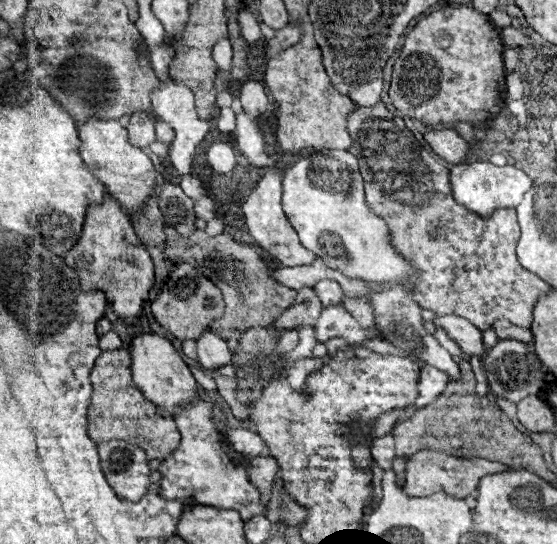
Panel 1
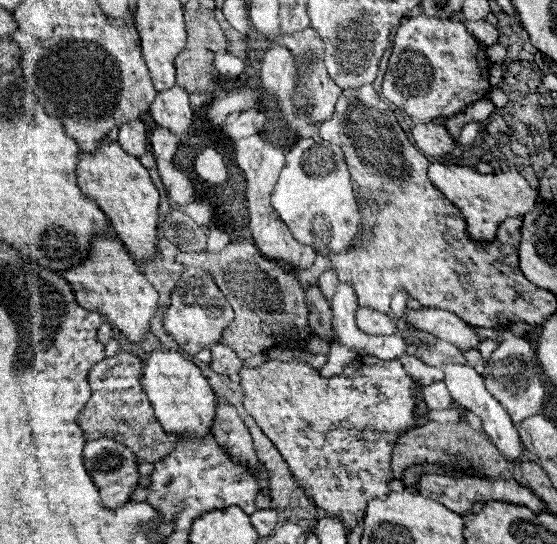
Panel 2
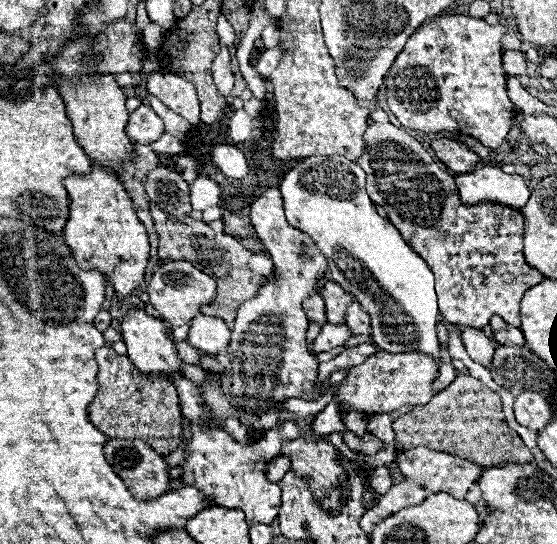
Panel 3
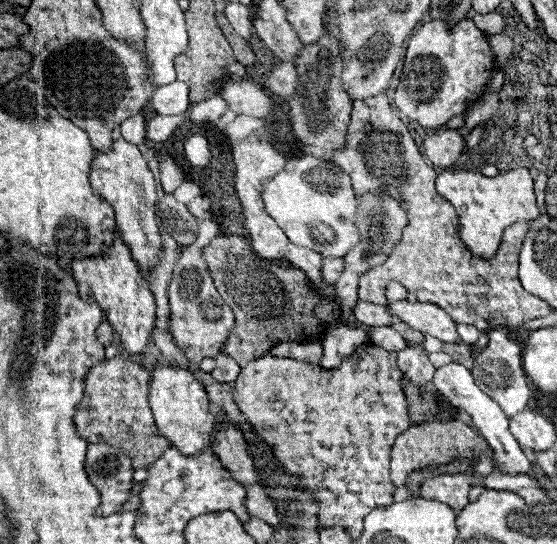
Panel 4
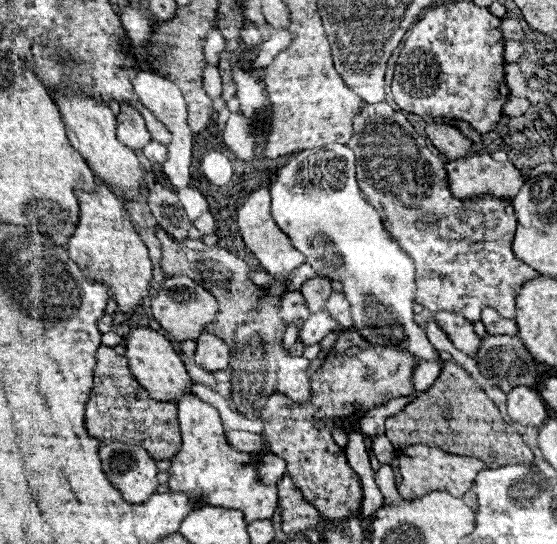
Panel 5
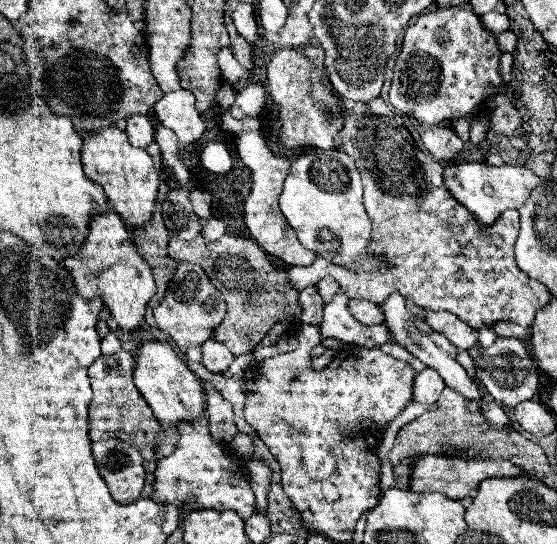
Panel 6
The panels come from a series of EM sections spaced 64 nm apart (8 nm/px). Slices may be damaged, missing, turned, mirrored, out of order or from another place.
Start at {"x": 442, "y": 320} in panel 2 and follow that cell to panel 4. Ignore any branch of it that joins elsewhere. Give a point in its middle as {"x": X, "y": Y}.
{"x": 428, "y": 318}

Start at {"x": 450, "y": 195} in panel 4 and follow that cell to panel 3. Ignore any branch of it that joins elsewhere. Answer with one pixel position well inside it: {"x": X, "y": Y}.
{"x": 489, "y": 185}

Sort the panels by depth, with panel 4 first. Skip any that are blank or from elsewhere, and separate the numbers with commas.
4, 2, 6, 1, 5, 3

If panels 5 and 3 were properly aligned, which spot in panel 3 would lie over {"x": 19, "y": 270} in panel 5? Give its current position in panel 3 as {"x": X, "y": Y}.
{"x": 15, "y": 272}

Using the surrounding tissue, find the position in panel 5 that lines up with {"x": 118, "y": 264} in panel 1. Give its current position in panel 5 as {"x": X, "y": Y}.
{"x": 119, "y": 267}

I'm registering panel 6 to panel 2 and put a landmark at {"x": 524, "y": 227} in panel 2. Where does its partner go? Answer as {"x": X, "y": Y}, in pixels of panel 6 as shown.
{"x": 526, "y": 221}

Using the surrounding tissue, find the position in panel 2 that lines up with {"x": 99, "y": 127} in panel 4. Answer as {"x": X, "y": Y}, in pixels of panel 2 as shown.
{"x": 91, "y": 135}

